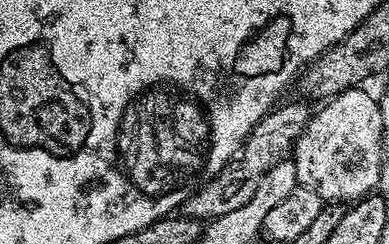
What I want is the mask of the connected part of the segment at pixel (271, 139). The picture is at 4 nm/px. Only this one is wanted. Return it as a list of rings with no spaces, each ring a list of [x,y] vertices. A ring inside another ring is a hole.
[[[284,104],[266,113],[250,130],[243,148],[235,160],[224,167],[210,183],[204,184],[190,199],[182,205],[183,215],[191,220],[207,222],[222,218],[222,214],[230,214],[230,210],[238,210],[238,206],[246,206],[250,198],[254,198],[254,190],[258,190],[258,182],[278,166],[278,162],[289,159],[295,149],[296,139],[302,134],[310,117],[310,108],[304,104]]]

